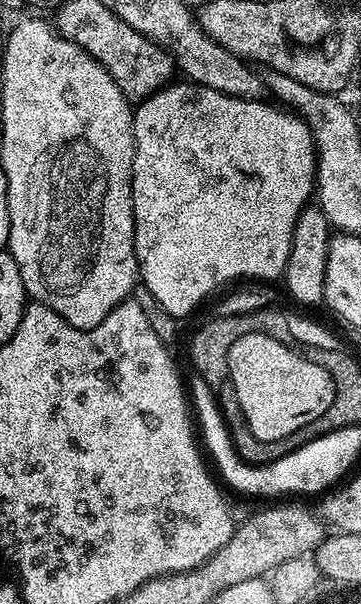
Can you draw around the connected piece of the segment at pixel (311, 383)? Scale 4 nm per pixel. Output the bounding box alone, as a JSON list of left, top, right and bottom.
[227,332,335,441]

